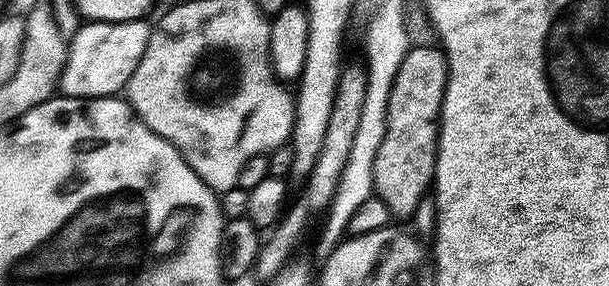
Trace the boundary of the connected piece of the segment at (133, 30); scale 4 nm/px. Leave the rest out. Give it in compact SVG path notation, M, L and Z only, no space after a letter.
M147 21L138 22L88 22L77 29L68 48L68 59L64 71L60 73L58 90L65 98L106 98L116 96L127 87L134 68L138 68L138 60L142 60L142 52L146 52L150 26Z

